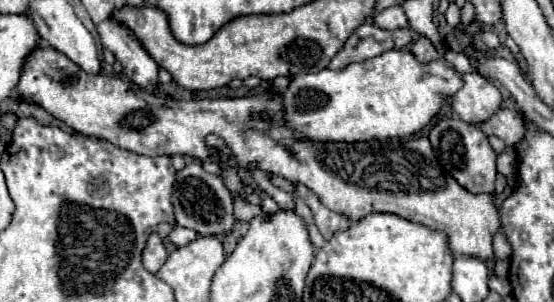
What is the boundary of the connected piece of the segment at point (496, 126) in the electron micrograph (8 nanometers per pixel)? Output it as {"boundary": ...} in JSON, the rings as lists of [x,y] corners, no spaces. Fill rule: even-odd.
{"boundary":[[[501,108],[491,120],[481,124],[485,134],[493,134],[501,138],[507,146],[517,146],[525,138],[525,120],[515,108]]]}

